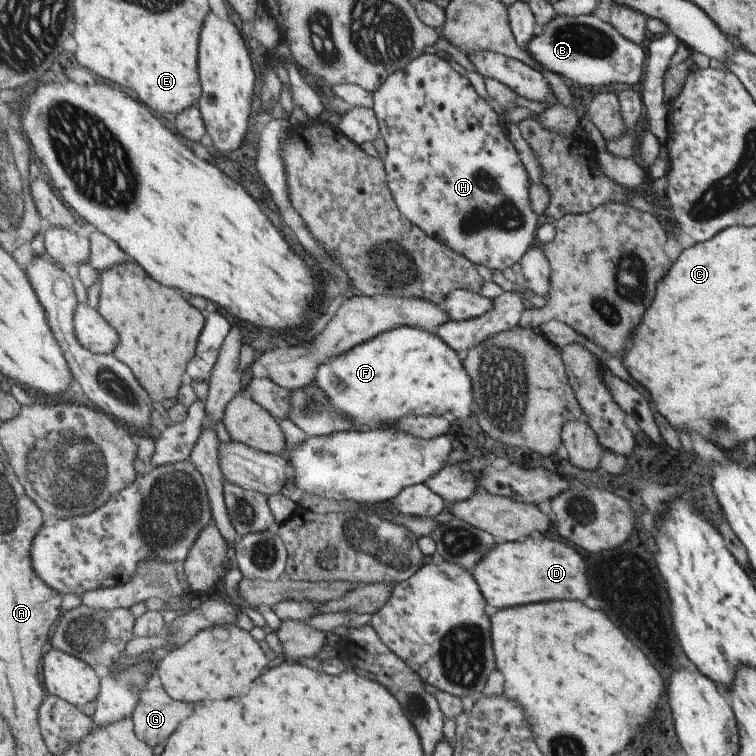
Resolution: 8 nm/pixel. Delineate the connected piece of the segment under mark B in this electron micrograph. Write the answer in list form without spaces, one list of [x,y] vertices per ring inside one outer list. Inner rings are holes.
[[[557,14],[547,26],[540,29],[527,52],[547,70],[559,74],[580,86],[630,86],[639,84],[645,72],[647,52],[623,38],[611,23],[603,22],[593,14],[587,16],[565,16]]]

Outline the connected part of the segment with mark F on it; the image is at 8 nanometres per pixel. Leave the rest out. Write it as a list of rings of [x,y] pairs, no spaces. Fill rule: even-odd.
[[[399,326],[381,336],[357,346],[338,356],[335,360],[319,366],[314,382],[329,396],[333,408],[343,412],[357,431],[389,430],[402,423],[403,416],[445,415],[459,420],[469,418],[475,406],[474,380],[467,372],[464,356],[455,352],[442,337],[432,332],[411,326]]]

